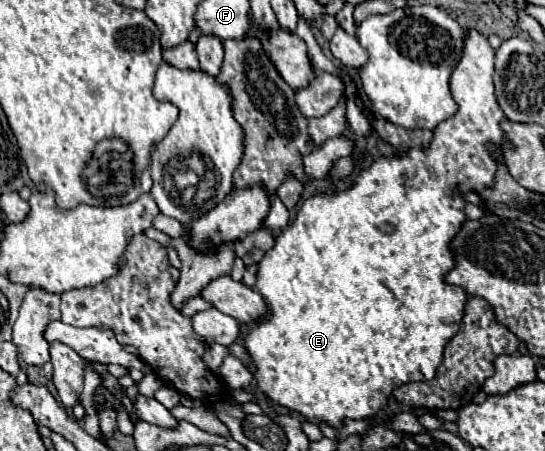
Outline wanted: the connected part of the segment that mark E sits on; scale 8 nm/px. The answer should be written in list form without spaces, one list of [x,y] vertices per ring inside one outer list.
[[[474,27],[466,29],[462,57],[460,57],[460,61],[450,77],[450,91],[452,91],[454,101],[458,103],[458,111],[456,111],[456,115],[452,115],[450,119],[446,119],[444,123],[440,123],[434,129],[434,141],[432,141],[430,149],[428,151],[412,149],[402,157],[382,157],[382,159],[374,161],[374,165],[370,169],[362,171],[356,177],[356,183],[352,189],[346,189],[346,191],[334,193],[334,195],[310,197],[308,201],[302,203],[296,221],[292,225],[288,225],[288,229],[280,237],[276,237],[274,247],[266,251],[264,259],[260,261],[258,273],[256,273],[256,289],[258,289],[258,293],[262,293],[262,297],[266,299],[266,303],[270,307],[270,319],[262,321],[258,327],[254,327],[244,337],[244,347],[250,353],[250,359],[254,365],[256,389],[262,391],[276,405],[282,405],[290,411],[300,413],[306,421],[310,421],[314,425],[326,423],[326,425],[338,429],[344,425],[344,419],[370,419],[370,417],[374,417],[380,411],[380,407],[384,405],[386,397],[390,397],[390,393],[396,387],[410,383],[410,381],[432,381],[434,379],[436,367],[442,361],[444,345],[456,335],[458,325],[460,325],[462,315],[464,315],[464,301],[468,299],[460,287],[444,283],[444,275],[454,267],[448,243],[458,233],[462,223],[466,221],[466,215],[464,215],[466,201],[458,195],[466,193],[466,191],[478,191],[478,189],[492,185],[494,173],[496,173],[496,163],[490,157],[486,145],[494,143],[496,147],[500,147],[500,143],[502,143],[500,121],[504,119],[504,115],[496,103],[494,85],[492,85],[494,55],[496,55],[496,51],[490,47],[490,41],[484,33],[480,33]]]

